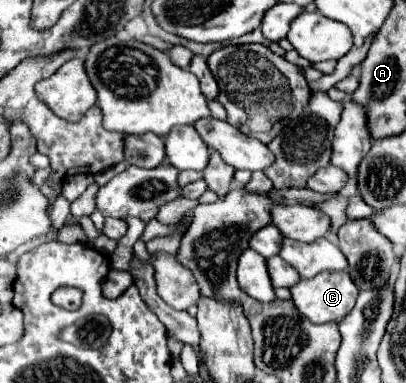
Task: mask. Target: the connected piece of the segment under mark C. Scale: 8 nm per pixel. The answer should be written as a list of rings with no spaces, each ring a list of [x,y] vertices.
[[[320,272],[310,280],[300,280],[290,292],[298,312],[314,324],[342,320],[358,298],[358,288],[348,272]]]

